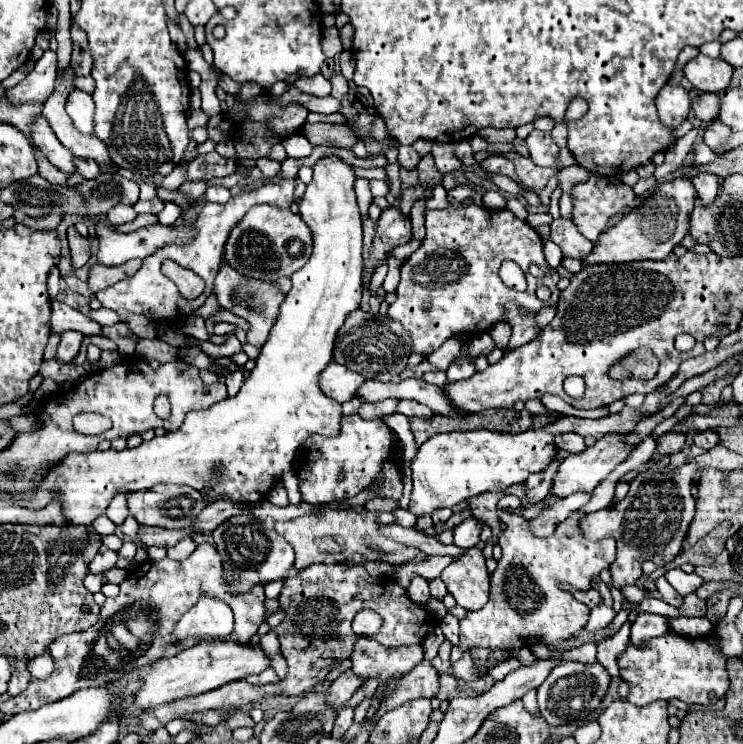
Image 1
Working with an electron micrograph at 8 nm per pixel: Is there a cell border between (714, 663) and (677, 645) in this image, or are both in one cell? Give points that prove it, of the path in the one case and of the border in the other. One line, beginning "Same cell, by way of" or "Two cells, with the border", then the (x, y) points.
Same cell, by way of (703, 658)

